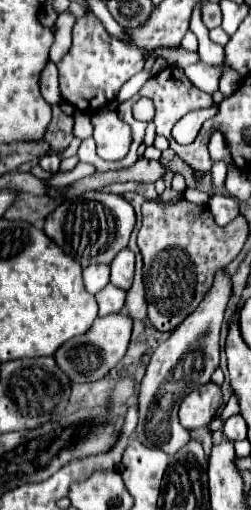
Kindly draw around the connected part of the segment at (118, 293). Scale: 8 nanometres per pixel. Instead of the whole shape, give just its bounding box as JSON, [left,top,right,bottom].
[95,284,125,316]

